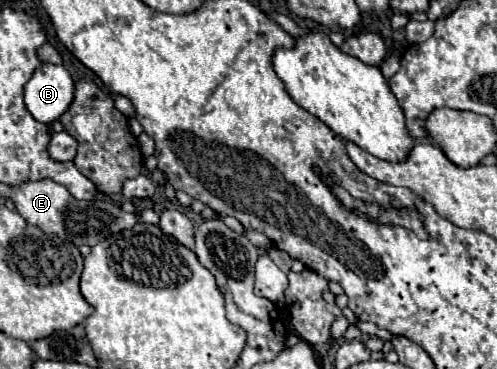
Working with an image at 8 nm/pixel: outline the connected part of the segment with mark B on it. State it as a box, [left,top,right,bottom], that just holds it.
[25,64,75,124]

